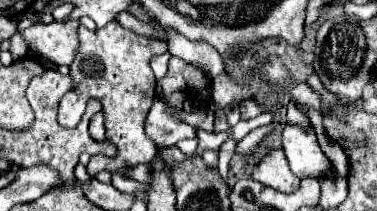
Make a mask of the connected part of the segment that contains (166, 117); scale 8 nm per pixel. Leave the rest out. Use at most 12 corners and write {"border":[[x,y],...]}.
{"border":[[154,97],[146,135],[158,149],[186,139],[186,123],[176,121],[164,99]]}

